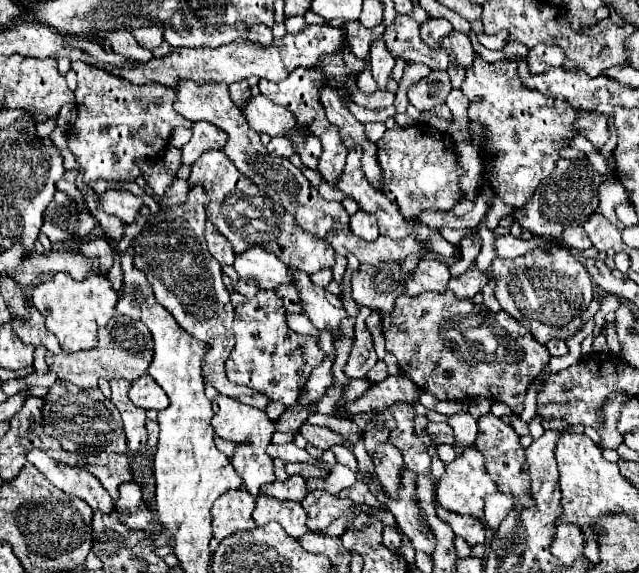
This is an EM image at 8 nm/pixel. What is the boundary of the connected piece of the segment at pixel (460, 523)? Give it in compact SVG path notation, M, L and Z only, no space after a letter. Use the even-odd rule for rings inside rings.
M436 501L436 512L441 520L445 520L452 528L456 537L461 537L470 546L483 544L487 536L487 528L483 526L481 520L469 515L453 514L449 510L443 510Z

